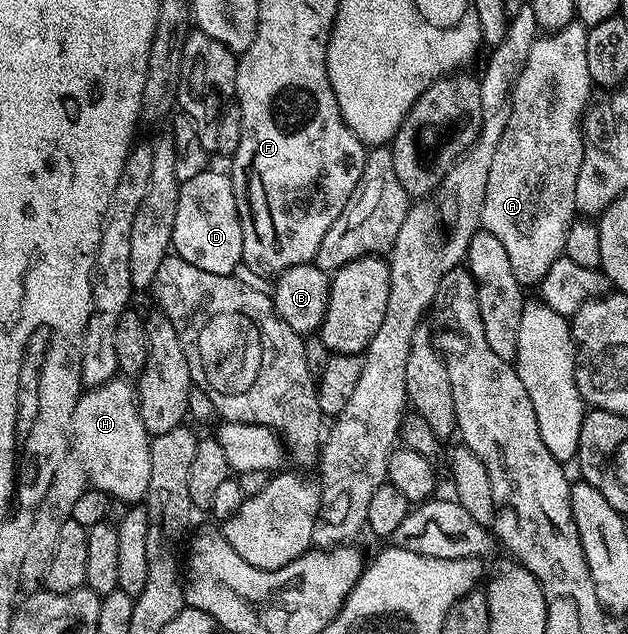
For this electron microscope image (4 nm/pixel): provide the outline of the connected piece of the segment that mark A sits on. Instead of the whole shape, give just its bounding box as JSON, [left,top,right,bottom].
[481,21,593,289]

